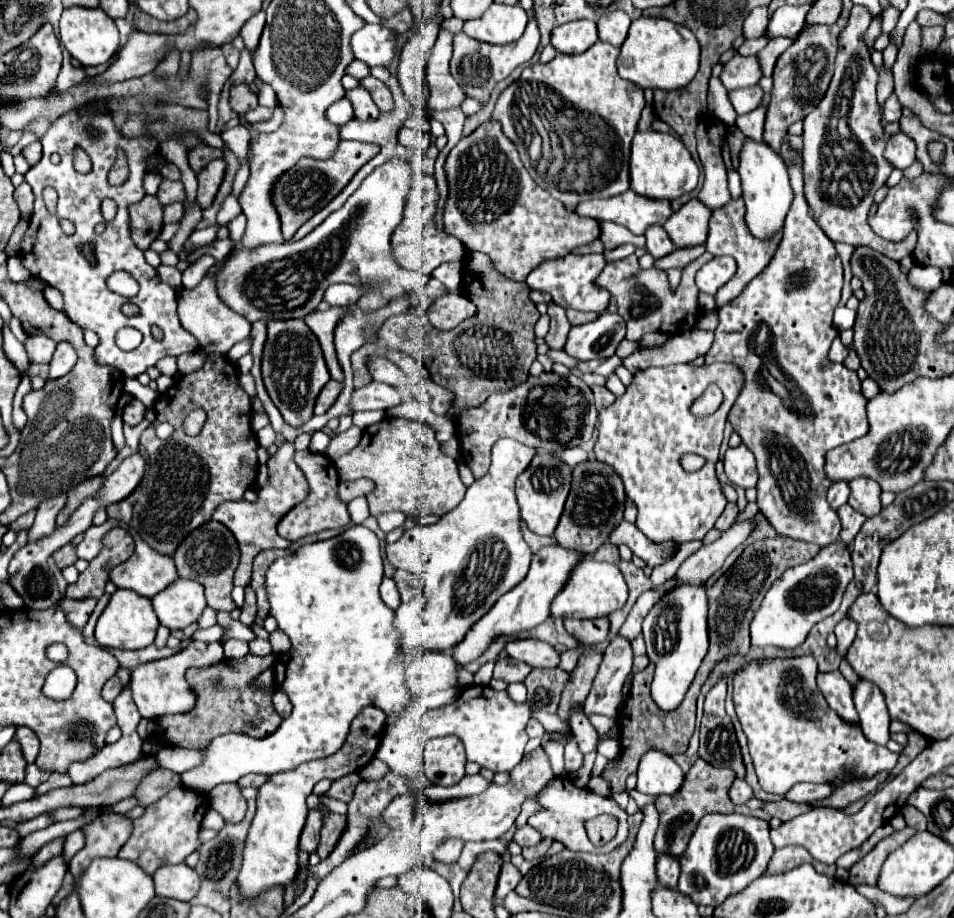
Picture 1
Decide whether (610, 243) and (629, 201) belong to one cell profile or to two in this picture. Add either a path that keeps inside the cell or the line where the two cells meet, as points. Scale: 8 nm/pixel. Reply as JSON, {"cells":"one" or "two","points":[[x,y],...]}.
{"cells":"two","points":[[598,220],[605,220],[608,222],[617,223],[617,225],[622,225],[623,227],[626,227],[635,235],[644,236]]}

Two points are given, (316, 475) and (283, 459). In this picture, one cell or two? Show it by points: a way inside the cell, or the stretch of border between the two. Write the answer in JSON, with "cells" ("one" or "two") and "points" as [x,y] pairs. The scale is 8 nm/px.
{"cells":"two","points":[[292,542],[281,537],[277,527],[281,519],[295,505],[304,501],[309,494],[309,484],[305,474],[298,468],[294,460],[296,451]]}

